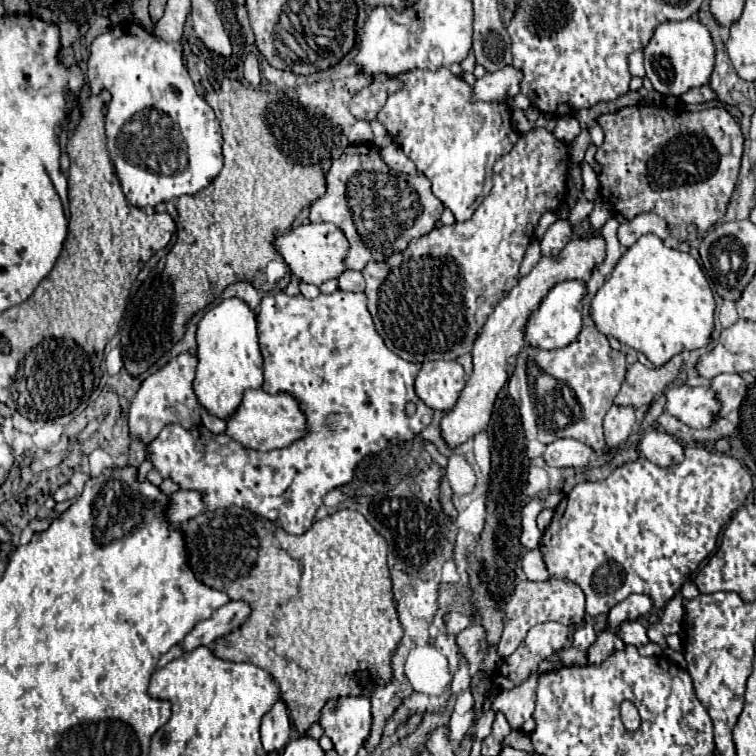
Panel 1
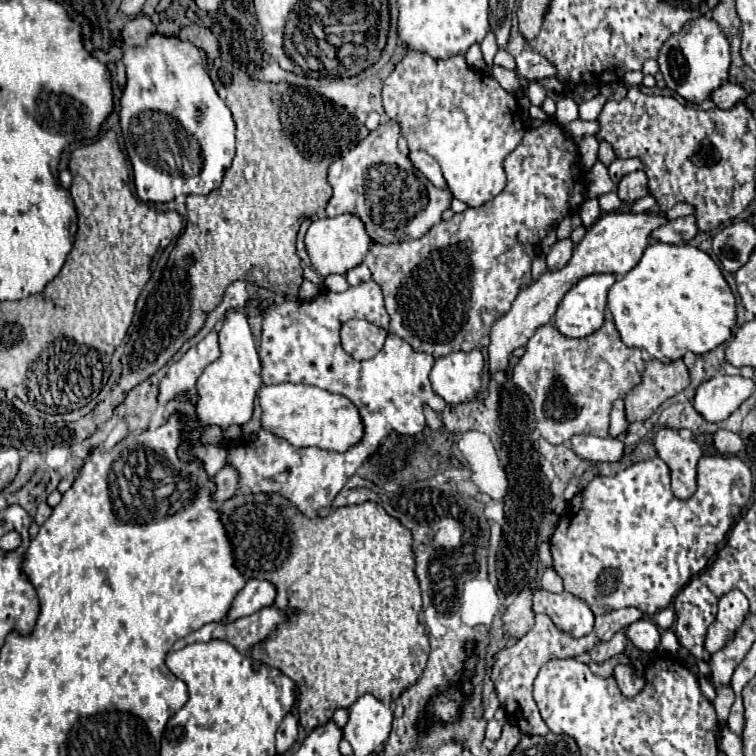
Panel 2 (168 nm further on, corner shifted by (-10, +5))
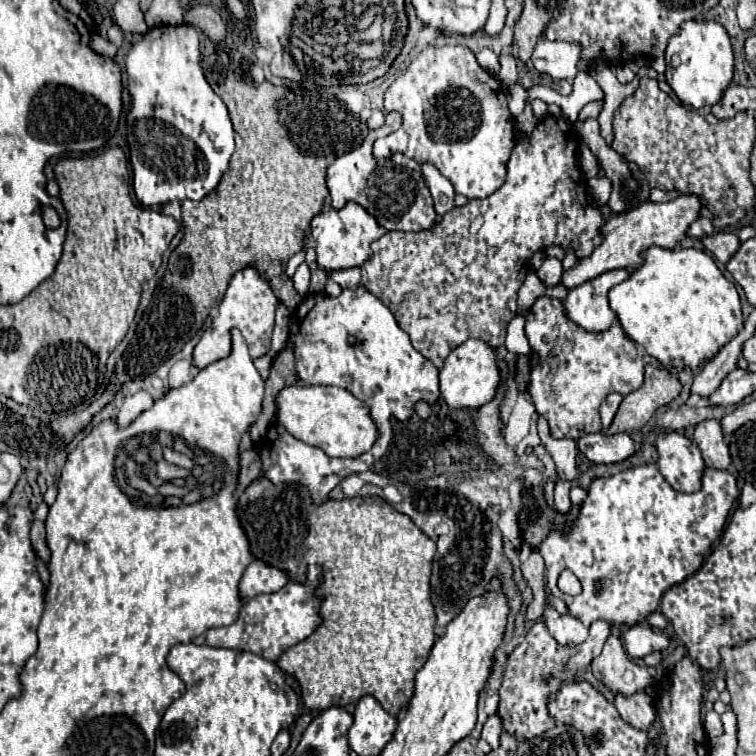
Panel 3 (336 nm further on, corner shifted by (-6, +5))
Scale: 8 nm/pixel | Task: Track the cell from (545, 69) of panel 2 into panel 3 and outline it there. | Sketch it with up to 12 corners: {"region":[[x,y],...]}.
{"region":[[540,40],[532,54],[538,72],[572,82],[580,46]]}

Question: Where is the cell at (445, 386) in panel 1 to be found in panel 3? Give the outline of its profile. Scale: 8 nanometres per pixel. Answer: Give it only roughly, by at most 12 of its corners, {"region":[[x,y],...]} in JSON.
{"region":[[474,338],[440,370],[450,408],[480,408],[500,374],[494,350]]}

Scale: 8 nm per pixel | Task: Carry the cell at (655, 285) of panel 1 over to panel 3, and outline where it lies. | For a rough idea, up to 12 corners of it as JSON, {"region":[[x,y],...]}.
{"region":[[650,246],[608,292],[666,368],[702,368],[742,326],[696,248]]}

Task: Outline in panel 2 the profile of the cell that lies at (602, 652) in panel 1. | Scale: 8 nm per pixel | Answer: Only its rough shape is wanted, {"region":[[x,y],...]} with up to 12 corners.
{"region":[[618,664],[614,680],[626,698],[644,688],[630,664]]}

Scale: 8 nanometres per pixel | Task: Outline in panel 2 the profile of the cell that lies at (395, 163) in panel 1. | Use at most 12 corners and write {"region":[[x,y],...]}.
{"region":[[410,152],[412,164],[436,186],[446,188],[438,162]]}

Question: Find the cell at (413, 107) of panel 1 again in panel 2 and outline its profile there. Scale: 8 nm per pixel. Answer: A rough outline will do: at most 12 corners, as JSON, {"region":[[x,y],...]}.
{"region":[[408,50],[384,82],[408,148],[476,208],[526,130],[464,54]]}

